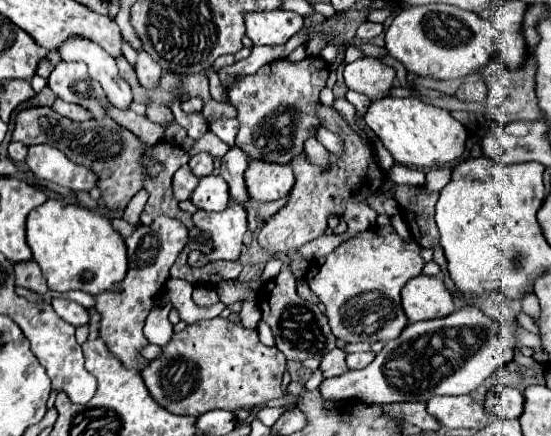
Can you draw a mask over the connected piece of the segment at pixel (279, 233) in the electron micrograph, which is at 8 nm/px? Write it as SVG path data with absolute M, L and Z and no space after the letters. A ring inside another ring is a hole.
M318 105L318 115L326 129L342 135L344 153L342 157L330 155L328 169L314 167L306 161L306 155L300 155L290 163L296 175L296 185L290 193L290 203L284 209L280 209L280 213L276 213L272 219L268 219L258 233L260 245L274 255L280 251L298 251L304 243L324 235L324 229L328 227L328 215L338 215L346 219L346 239L376 225L378 213L364 203L364 199L376 193L384 181L384 173L374 159L372 147L350 129L350 125L342 119L342 115L336 109Z

